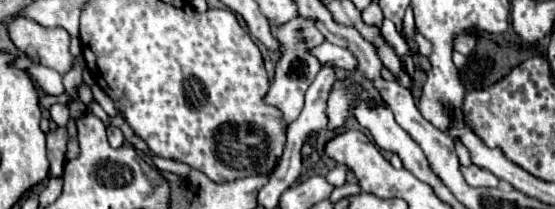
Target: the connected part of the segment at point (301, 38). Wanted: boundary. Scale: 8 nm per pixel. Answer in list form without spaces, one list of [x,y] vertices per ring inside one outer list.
[[[298,16],[296,20],[290,20],[288,24],[282,24],[280,28],[276,28],[272,24],[272,30],[274,30],[274,36],[282,42],[284,50],[282,50],[282,58],[276,66],[276,74],[274,74],[274,80],[270,84],[270,90],[266,94],[266,102],[280,108],[284,112],[286,122],[290,124],[300,114],[300,108],[304,106],[304,94],[320,70],[320,62],[314,56],[310,56],[306,50],[322,44],[324,36],[312,24],[312,20],[304,20],[302,16]]]

